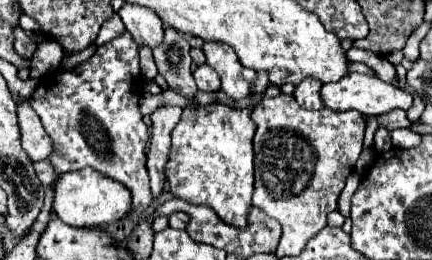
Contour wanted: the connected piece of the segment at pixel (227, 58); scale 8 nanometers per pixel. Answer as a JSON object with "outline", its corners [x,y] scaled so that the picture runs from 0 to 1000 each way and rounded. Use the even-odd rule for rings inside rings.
{"outline":[[[475,165],[470,204],[479,250],[488,250],[512,296],[512,342],[544,388],[581,365],[581,342],[595,304],[590,265],[572,265],[553,242],[544,196],[512,165]]]}

